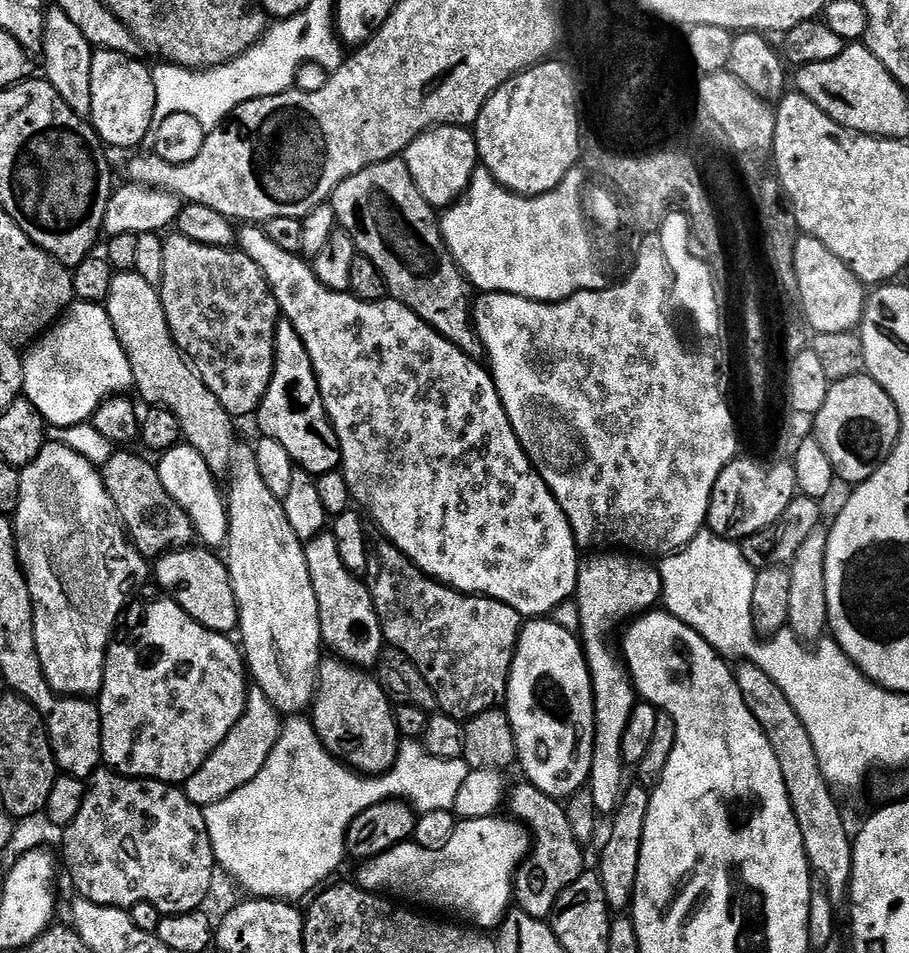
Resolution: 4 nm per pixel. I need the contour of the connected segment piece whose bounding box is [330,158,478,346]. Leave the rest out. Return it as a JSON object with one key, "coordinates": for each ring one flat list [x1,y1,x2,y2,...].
{"coordinates":[[393,158,366,166,366,170,346,178,336,187,331,194,330,203,332,209,336,211,337,221,352,220,352,224,347,224,344,230,354,230,354,234,358,234,358,228,370,228,370,232,374,232,380,238,382,248,410,274,410,278,414,280,414,296,399,296,396,299,399,304,404,304,414,314,418,314,418,318,426,321,439,336,444,336,453,342,459,341,464,346,477,343,478,337,474,331,474,308,470,300,468,304,470,285,464,279,460,267,456,265,455,258,450,254,444,235,440,233,437,209,431,208,426,198,422,198,404,159]]}

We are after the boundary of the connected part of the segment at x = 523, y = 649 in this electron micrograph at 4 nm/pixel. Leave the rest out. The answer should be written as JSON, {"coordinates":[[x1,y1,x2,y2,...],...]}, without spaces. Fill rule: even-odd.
{"coordinates":[[532,618,521,627,516,657,512,659,512,669,508,675,506,711,514,730,518,764,528,775,525,776,527,783,558,801,563,801,564,796,574,795,583,784,585,787,591,774,592,752,596,749,598,709,592,690,592,675,575,631,567,632,552,618]]}

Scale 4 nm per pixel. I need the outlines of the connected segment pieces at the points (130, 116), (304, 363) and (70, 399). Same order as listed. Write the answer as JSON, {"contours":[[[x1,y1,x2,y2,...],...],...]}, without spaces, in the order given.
{"contours":[[[102,48,92,53,90,123,99,132,101,141,105,145,132,148,143,138,144,132,153,131,156,88,149,65,146,66,136,59,140,58,126,52,112,52,109,48]],[[306,354,299,355,277,355,270,390,266,390,266,398,260,403,258,419,267,439,277,440,286,450,286,454,290,454,293,462,303,471,319,478,341,467,340,443,324,409,310,358]],[[73,303,33,344,36,345,29,350,28,356,23,357,23,395,40,411,44,421,51,427,53,424,56,428,72,428,83,420,84,423,91,421,97,408,113,395,112,387,116,387,116,390,123,389,120,387,123,386,124,376,126,380,126,373,130,368,128,356,103,303]]]}

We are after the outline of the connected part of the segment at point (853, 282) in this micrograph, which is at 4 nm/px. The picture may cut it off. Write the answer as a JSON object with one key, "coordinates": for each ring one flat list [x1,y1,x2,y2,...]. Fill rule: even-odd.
{"coordinates":[[801,235,796,242,794,252,794,270,797,272,798,288,801,298,799,307,804,307,802,313,809,329,813,333,822,332,852,332,864,319,866,303,866,288,820,240,813,236]]}

